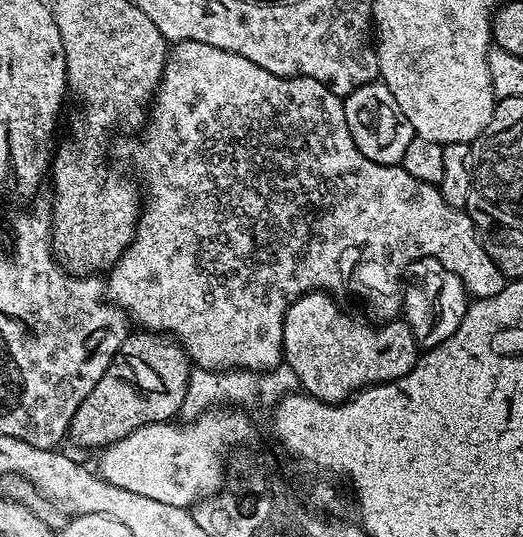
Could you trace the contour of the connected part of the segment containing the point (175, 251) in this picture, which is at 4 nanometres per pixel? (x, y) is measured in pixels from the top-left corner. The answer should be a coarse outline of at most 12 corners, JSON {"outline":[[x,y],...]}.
{"outline":[[174,43],[109,302],[270,373],[286,310],[506,276],[342,99]]}

